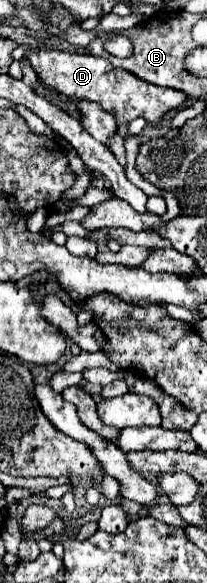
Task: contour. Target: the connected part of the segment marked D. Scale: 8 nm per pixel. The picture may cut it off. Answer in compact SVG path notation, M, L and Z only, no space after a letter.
M29 49L25 57L31 61L31 67L35 69L39 81L69 97L97 101L105 111L115 113L119 123L133 121L135 117L145 117L149 123L157 123L169 109L179 109L187 97L183 91L147 83L137 75L133 75L131 71L125 73L117 71L109 61L89 53L69 53L59 49L51 49L51 51Z

